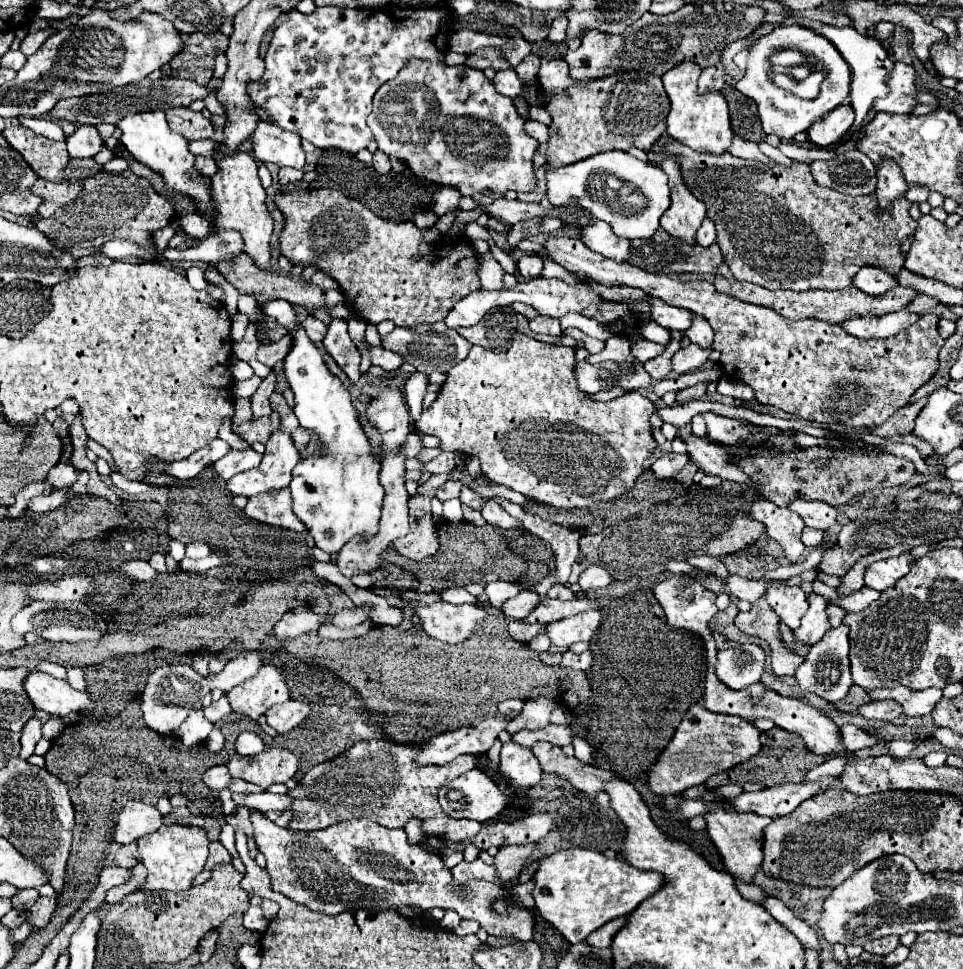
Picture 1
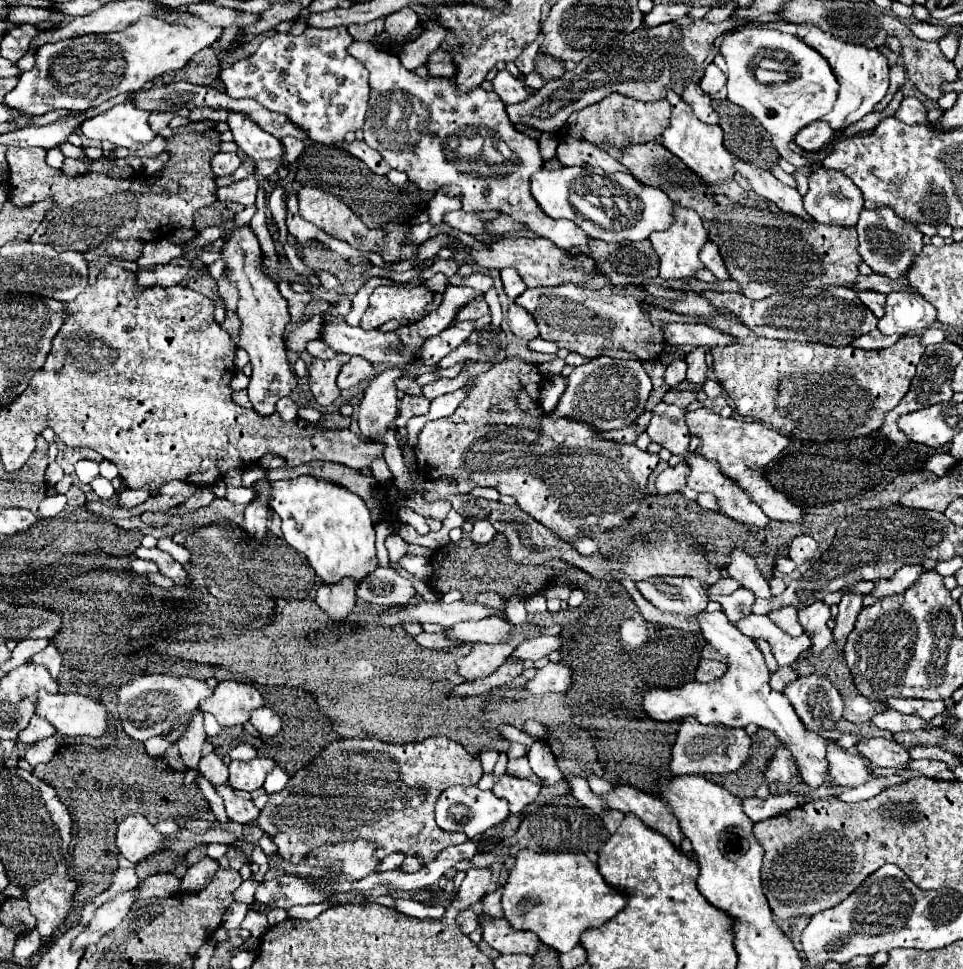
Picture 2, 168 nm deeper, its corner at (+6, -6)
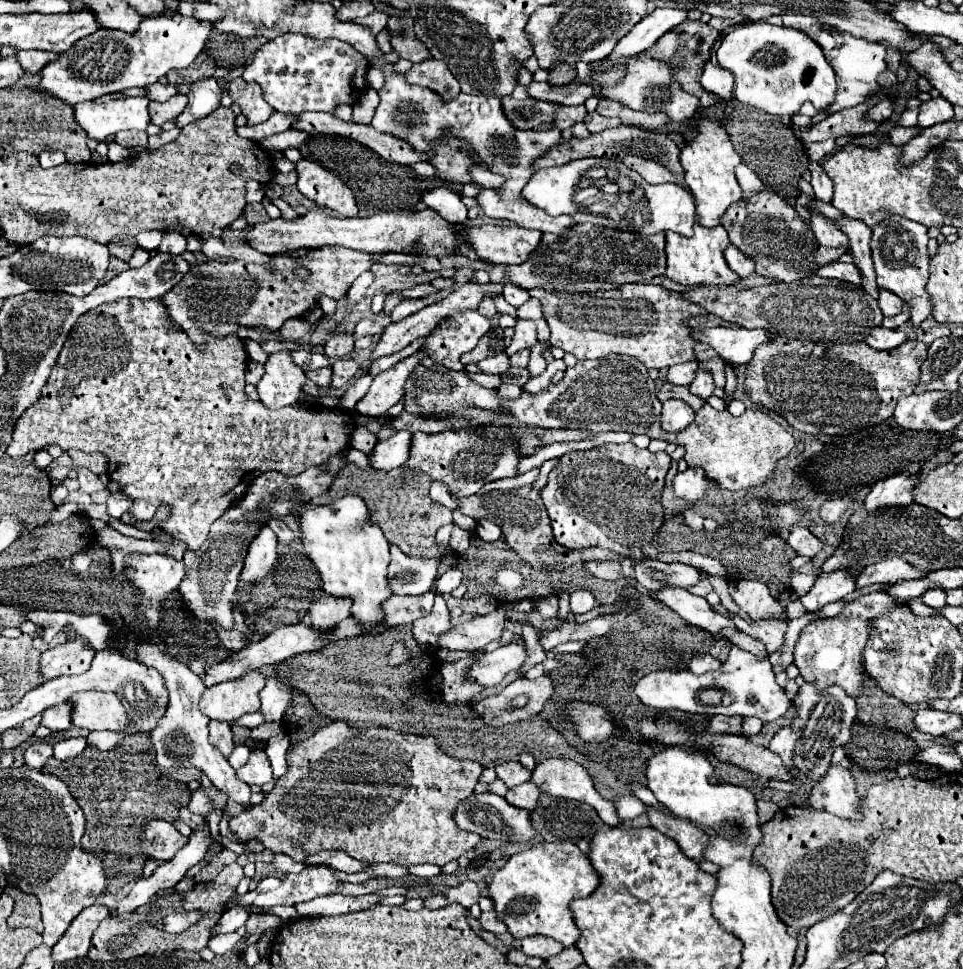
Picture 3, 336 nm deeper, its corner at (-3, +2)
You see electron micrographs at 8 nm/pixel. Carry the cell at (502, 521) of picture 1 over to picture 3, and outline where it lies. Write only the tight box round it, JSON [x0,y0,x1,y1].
[475,520,501,542]

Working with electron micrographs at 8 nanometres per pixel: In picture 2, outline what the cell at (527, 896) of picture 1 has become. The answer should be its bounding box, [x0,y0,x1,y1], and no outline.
[482,888,504,920]

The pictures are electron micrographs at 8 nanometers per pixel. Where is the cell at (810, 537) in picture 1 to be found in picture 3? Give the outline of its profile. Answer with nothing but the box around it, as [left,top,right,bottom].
[787,526,823,558]

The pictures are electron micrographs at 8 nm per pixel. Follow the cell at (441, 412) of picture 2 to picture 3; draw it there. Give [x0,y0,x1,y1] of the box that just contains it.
[477,352,509,374]

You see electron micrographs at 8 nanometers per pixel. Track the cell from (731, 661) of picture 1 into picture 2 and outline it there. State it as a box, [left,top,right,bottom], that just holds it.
[696,660,726,682]

